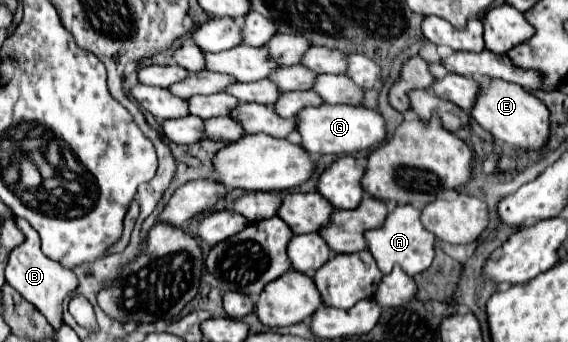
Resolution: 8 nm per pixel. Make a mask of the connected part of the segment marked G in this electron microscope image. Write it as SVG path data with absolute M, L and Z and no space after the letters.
M318 105L306 107L298 113L298 133L302 135L300 145L308 149L308 153L334 153L348 155L358 153L370 147L378 147L386 139L386 123L384 117L376 109L368 107L352 107L352 105Z

